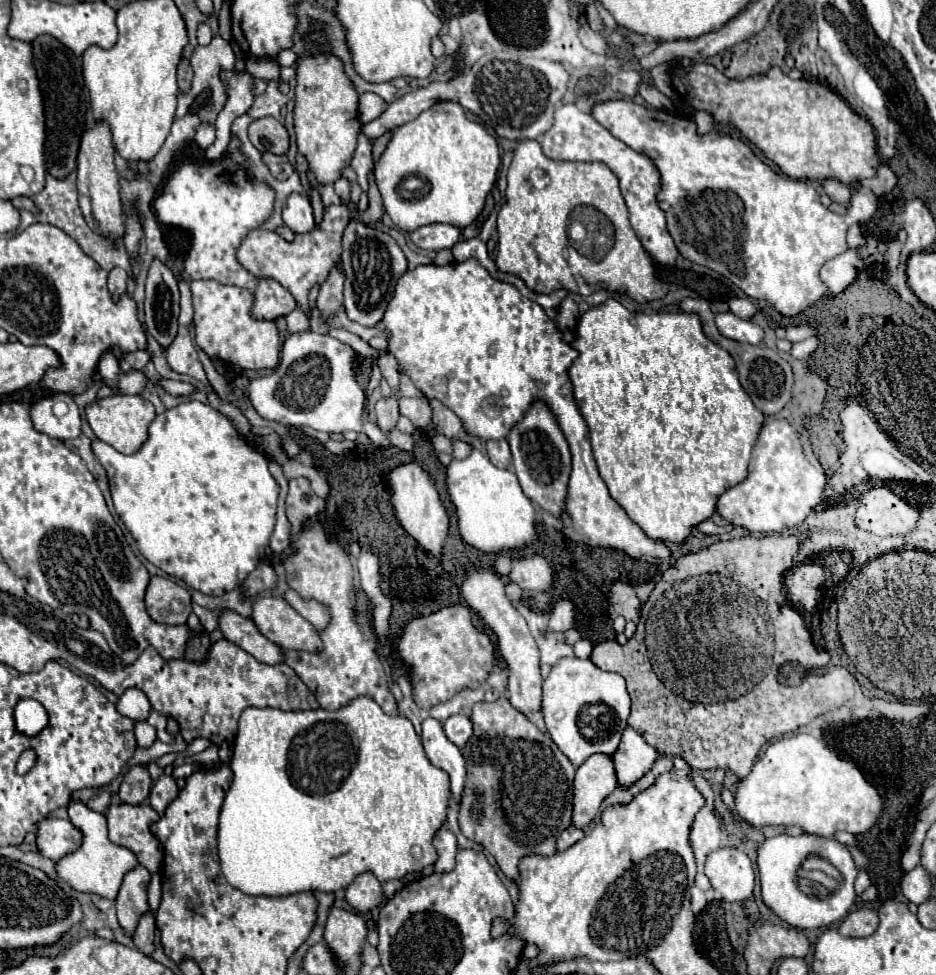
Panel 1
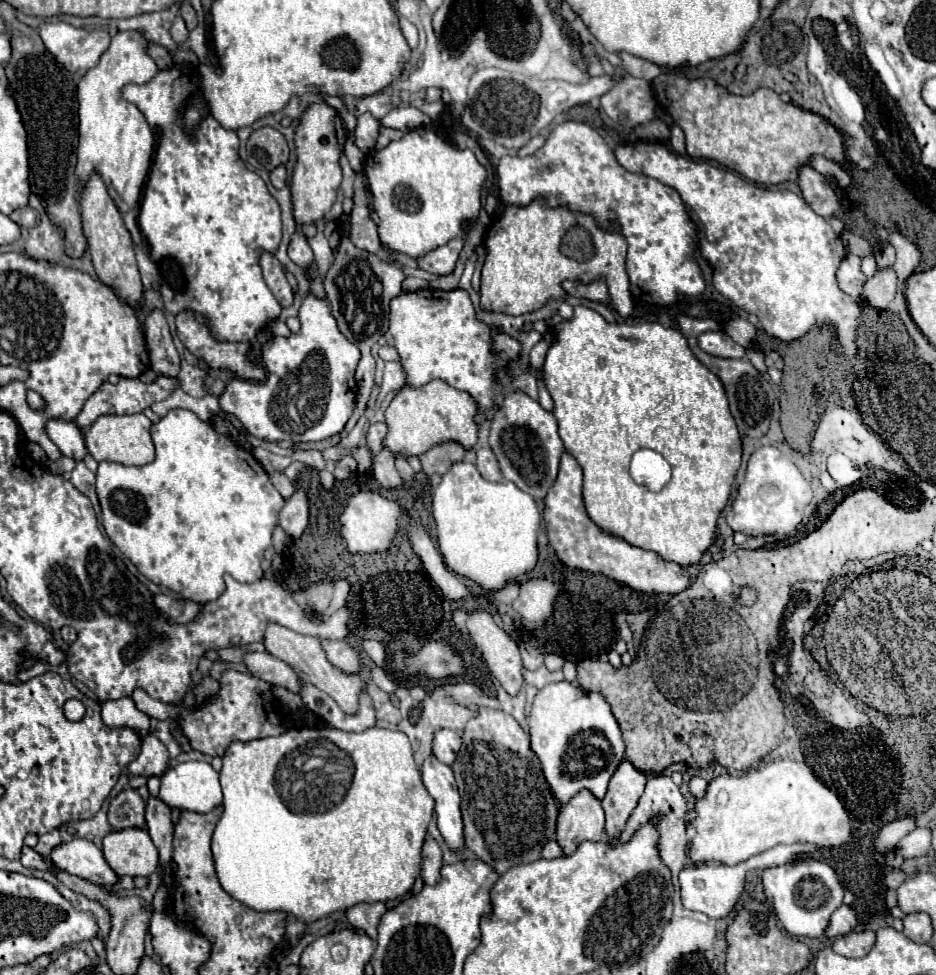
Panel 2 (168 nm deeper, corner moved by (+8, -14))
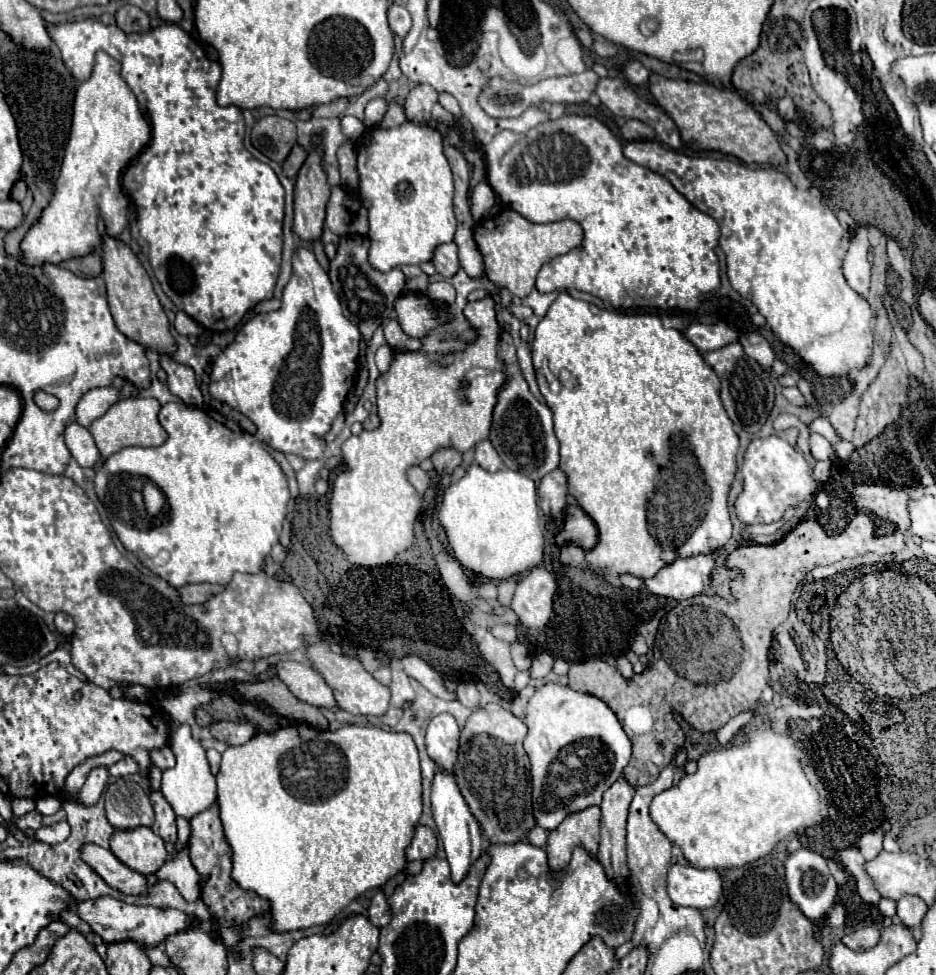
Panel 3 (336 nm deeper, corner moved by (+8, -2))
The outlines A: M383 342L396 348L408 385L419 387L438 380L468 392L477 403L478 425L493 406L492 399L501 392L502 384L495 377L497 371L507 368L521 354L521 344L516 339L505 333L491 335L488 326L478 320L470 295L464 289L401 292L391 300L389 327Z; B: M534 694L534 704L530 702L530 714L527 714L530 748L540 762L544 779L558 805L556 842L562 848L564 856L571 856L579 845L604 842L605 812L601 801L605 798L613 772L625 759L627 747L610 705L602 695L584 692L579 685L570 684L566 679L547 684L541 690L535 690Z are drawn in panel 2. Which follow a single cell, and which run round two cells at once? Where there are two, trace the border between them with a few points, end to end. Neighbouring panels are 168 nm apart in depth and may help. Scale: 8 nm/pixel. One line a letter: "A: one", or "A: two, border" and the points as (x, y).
A: one
B: two, border (601, 800), (587, 789), (582, 789), (559, 809)

